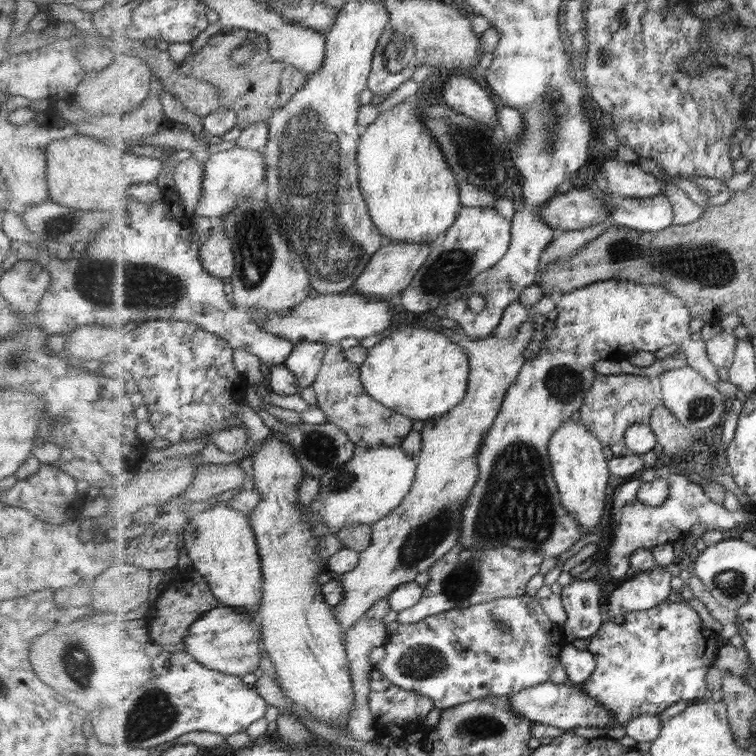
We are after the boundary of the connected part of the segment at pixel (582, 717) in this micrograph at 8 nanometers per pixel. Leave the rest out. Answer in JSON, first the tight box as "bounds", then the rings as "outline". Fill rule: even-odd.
{"bounds":[511,681,617,733],"outline":[[[549,681],[523,689],[521,692],[511,695],[511,705],[531,722],[549,724],[563,728],[563,730],[571,730],[571,728],[579,728],[579,726],[593,726],[593,728],[601,728],[607,733],[617,725],[617,717],[611,709],[605,707],[595,697],[591,697],[583,686],[569,682],[553,684]]]}

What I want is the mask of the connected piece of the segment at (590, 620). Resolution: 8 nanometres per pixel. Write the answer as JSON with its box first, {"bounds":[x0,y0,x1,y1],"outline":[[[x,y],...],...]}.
{"bounds":[560,579,605,643],"outline":[[[589,579],[565,585],[560,598],[568,617],[563,627],[567,643],[592,638],[605,625],[599,581]]]}

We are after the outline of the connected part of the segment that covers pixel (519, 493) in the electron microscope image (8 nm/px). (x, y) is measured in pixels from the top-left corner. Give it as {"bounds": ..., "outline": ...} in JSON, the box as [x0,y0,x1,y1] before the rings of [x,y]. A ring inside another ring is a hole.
{"bounds":[459,280,719,557],"outline":[[[611,280],[606,282],[599,282],[567,294],[562,294],[559,302],[555,306],[558,315],[555,319],[555,327],[553,331],[547,332],[540,344],[540,351],[538,356],[534,358],[527,359],[525,365],[521,372],[519,373],[518,379],[514,386],[509,388],[507,391],[506,398],[501,406],[499,416],[495,419],[493,428],[490,432],[487,432],[485,442],[479,452],[479,474],[480,478],[477,488],[471,494],[470,500],[468,500],[467,507],[463,512],[463,523],[459,546],[463,546],[466,550],[474,550],[475,548],[500,548],[500,546],[511,546],[513,548],[521,548],[522,550],[528,550],[529,548],[541,548],[542,552],[550,557],[555,557],[555,554],[563,554],[567,552],[577,541],[583,537],[582,527],[575,521],[575,518],[563,507],[562,499],[560,497],[560,491],[558,490],[558,485],[554,480],[554,472],[552,470],[551,459],[549,456],[548,447],[551,442],[551,438],[555,435],[558,428],[563,426],[567,421],[571,420],[571,416],[575,412],[579,411],[585,402],[585,396],[587,392],[591,390],[591,386],[594,384],[595,378],[597,378],[597,372],[595,372],[595,362],[599,360],[613,360],[618,361],[622,358],[626,358],[630,354],[635,354],[639,350],[644,350],[647,352],[657,352],[665,346],[677,345],[681,350],[683,350],[689,357],[690,366],[698,370],[711,385],[715,384],[719,379],[719,372],[717,366],[713,364],[713,361],[709,358],[709,353],[706,348],[706,341],[703,339],[691,340],[691,330],[689,330],[689,324],[693,318],[690,308],[679,298],[679,296],[671,293],[667,287],[661,287],[656,285],[643,285],[630,281],[619,281]]]}

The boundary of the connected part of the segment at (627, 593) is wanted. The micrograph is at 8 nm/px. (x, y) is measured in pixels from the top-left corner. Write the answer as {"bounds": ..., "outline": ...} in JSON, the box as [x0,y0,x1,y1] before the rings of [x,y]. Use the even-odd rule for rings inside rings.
{"bounds":[607,566,676,618],"outline":[[[657,566],[651,571],[643,571],[617,586],[607,603],[610,618],[624,615],[634,610],[651,610],[663,605],[671,596],[671,580],[676,575],[675,568]]]}

